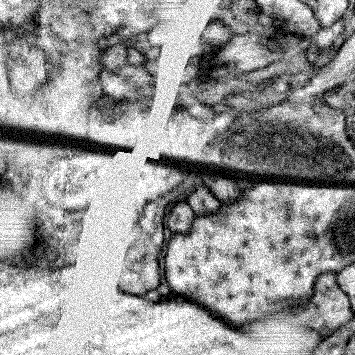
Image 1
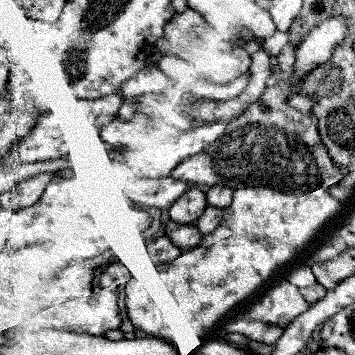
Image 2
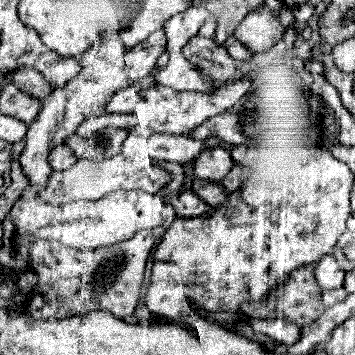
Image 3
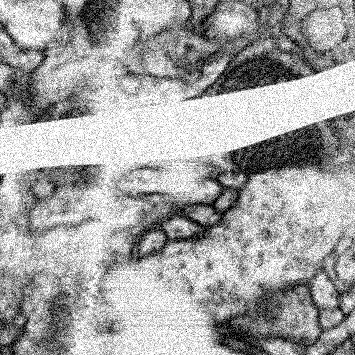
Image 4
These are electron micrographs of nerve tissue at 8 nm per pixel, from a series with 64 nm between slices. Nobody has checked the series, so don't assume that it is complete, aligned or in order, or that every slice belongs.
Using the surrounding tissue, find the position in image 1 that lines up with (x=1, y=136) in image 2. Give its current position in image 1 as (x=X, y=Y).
(x=31, y=80)

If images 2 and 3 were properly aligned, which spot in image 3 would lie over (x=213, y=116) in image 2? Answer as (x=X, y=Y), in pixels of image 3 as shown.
(x=240, y=76)

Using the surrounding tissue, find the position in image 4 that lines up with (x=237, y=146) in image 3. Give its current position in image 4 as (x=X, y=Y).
(x=228, y=174)

